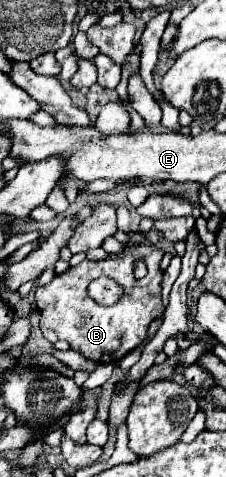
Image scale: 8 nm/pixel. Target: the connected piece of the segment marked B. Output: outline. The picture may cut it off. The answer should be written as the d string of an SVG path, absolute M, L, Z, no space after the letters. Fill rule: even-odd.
M128 246L124 254L120 256L110 256L108 260L102 260L102 262L96 262L96 260L84 260L80 262L78 266L70 266L64 274L56 276L50 284L46 286L38 286L36 288L36 308L40 310L40 330L44 334L46 340L50 342L56 342L56 340L66 340L70 344L72 350L80 352L82 356L98 362L98 364L116 364L122 356L126 356L128 352L132 352L134 348L138 348L146 338L148 338L148 326L162 316L164 312L164 302L162 302L162 288L160 288L160 282L162 282L162 270L160 270L160 258L164 256L164 252L156 246ZM142 258L146 260L146 266L148 266L148 274L146 278L142 280L136 280L134 278L134 262ZM98 276L110 276L114 278L120 288L124 290L120 300L114 304L114 306L100 306L96 304L90 296L88 296L88 284L92 280L96 280Z

